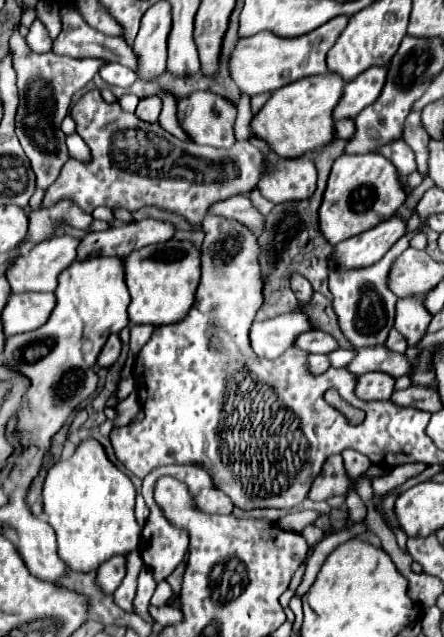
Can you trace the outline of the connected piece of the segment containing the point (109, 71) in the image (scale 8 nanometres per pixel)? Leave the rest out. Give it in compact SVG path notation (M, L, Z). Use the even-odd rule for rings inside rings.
M107 63L103 67L103 71L99 71L99 75L107 85L117 85L117 87L131 87L137 81L135 71L123 67L119 63Z

